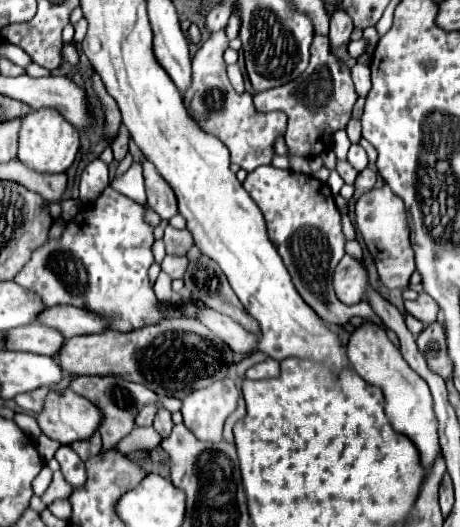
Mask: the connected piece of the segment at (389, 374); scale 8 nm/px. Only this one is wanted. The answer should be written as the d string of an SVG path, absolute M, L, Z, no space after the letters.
M365 321L365 325L361 325L351 335L351 341L347 345L347 355L349 355L351 367L367 383L377 385L383 391L385 415L389 423L393 425L395 431L407 435L415 443L421 455L421 465L429 475L431 467L435 465L435 459L441 453L441 447L439 447L439 433L437 433L439 425L437 425L435 411L433 411L433 397L427 389L427 383L423 383L423 379L419 379L419 375L415 375L415 371L407 367L407 361L403 359L401 351L387 339L385 331L369 321Z

